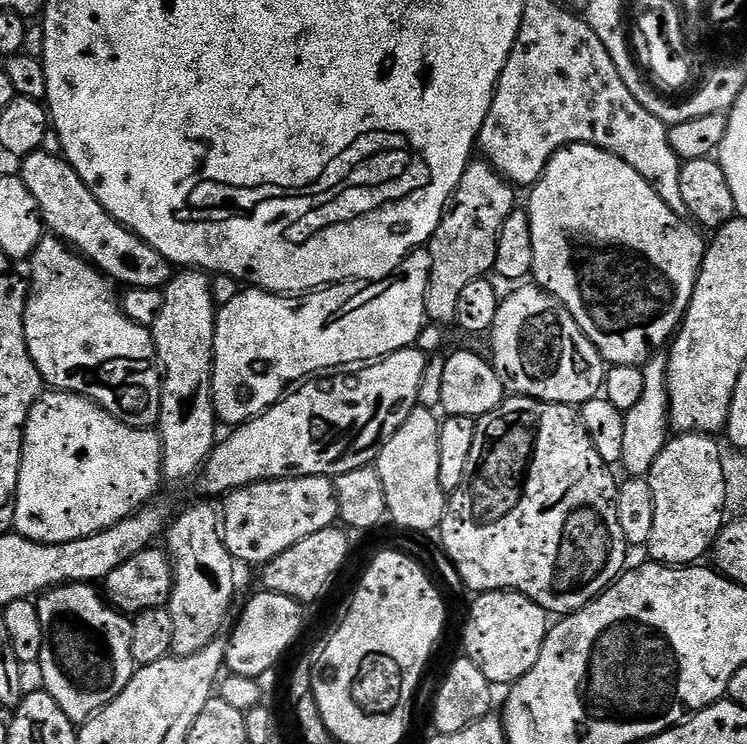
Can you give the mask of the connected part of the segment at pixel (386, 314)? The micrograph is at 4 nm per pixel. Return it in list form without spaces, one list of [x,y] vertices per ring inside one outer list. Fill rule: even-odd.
[[[427,250],[410,253],[391,276],[386,276],[382,284],[376,284],[376,288],[368,288],[368,292],[364,292],[364,288],[336,288],[308,300],[278,300],[267,296],[262,288],[245,287],[216,313],[212,393],[217,417],[223,423],[225,420],[232,424],[228,426],[246,424],[283,400],[293,386],[317,374],[339,370],[347,364],[361,365],[381,360],[383,356],[413,347],[429,319],[431,287],[432,256]]]

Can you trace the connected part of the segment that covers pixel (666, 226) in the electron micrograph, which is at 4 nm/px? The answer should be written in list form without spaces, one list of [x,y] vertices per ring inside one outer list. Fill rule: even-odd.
[[[569,144],[546,166],[544,176],[537,184],[531,185],[526,211],[530,218],[530,234],[534,238],[534,266],[532,276],[535,283],[551,296],[558,296],[563,300],[566,310],[574,314],[578,326],[594,342],[594,346],[604,356],[609,365],[635,364],[644,366],[660,347],[667,345],[675,337],[679,327],[684,322],[684,316],[688,313],[688,307],[692,301],[692,295],[696,289],[696,283],[700,277],[700,267],[704,261],[706,240],[703,240],[690,225],[683,219],[681,213],[674,211],[668,203],[661,198],[656,189],[634,166],[630,166],[622,158],[614,154],[604,152],[593,144]]]

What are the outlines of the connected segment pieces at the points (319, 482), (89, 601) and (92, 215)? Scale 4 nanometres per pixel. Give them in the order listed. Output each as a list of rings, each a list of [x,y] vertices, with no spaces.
[[[294,476],[291,480],[263,480],[227,493],[225,500],[228,501],[222,504],[224,544],[241,565],[263,566],[270,563],[274,558],[278,558],[278,554],[282,554],[282,550],[290,550],[294,542],[310,538],[310,534],[318,534],[318,530],[333,527],[340,515],[336,485],[327,476]]]
[[[61,584],[60,587],[50,588],[43,593],[36,604],[40,621],[44,623],[47,643],[50,645],[42,657],[43,687],[77,726],[84,725],[90,717],[114,702],[114,698],[118,698],[118,694],[126,690],[138,667],[134,658],[133,621],[119,608],[112,607],[102,595],[101,589],[100,592],[98,589],[99,587],[91,584]]]
[[[49,150],[31,152],[23,157],[21,168],[18,168],[18,174],[26,182],[26,186],[40,206],[40,212],[44,215],[44,222],[47,231],[51,235],[61,239],[69,248],[80,253],[86,260],[92,261],[92,264],[99,272],[103,272],[109,280],[117,285],[129,288],[162,288],[165,289],[172,282],[174,275],[174,266],[150,242],[146,242],[138,234],[134,234],[124,224],[119,224],[112,215],[94,198],[92,191],[82,182],[82,178],[72,169],[72,165],[64,159],[63,155],[56,156]]]

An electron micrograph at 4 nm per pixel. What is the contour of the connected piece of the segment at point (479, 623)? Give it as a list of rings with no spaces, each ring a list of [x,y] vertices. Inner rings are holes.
[[[482,592],[475,597],[464,628],[467,659],[478,661],[482,674],[494,686],[511,686],[534,670],[550,627],[550,613],[521,592]]]

